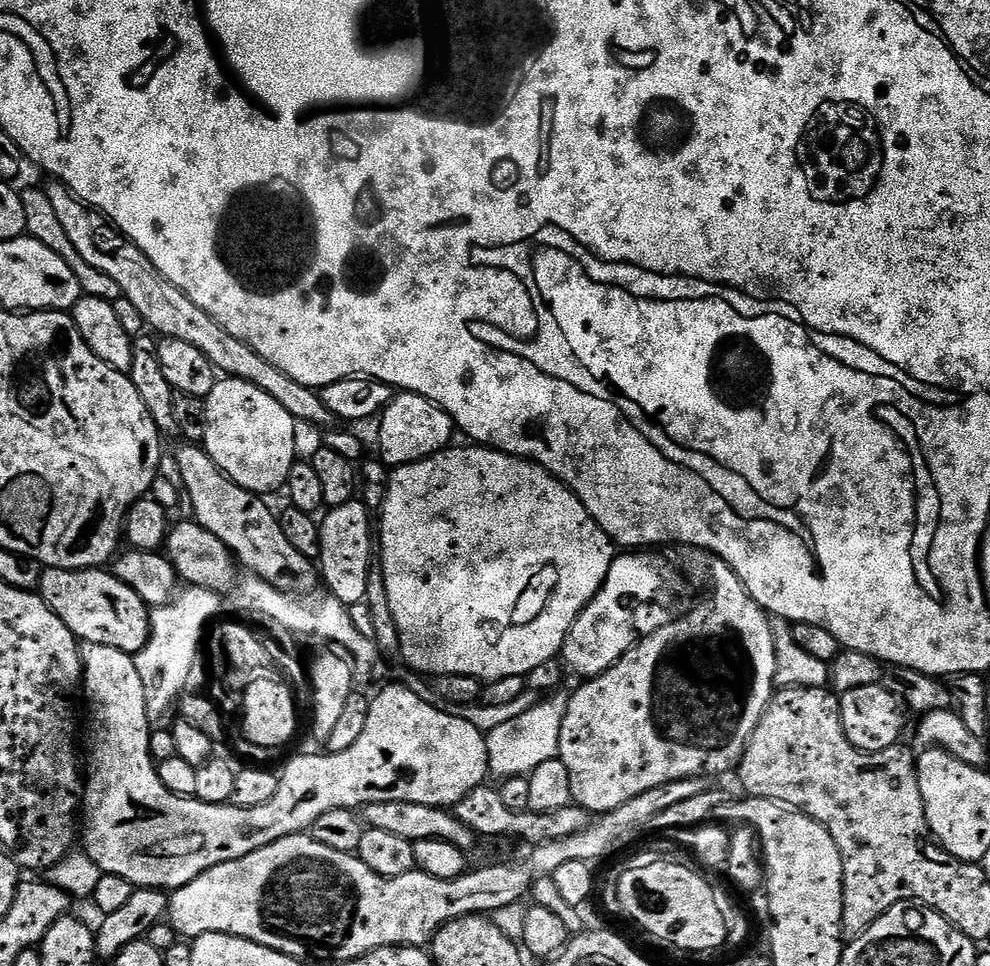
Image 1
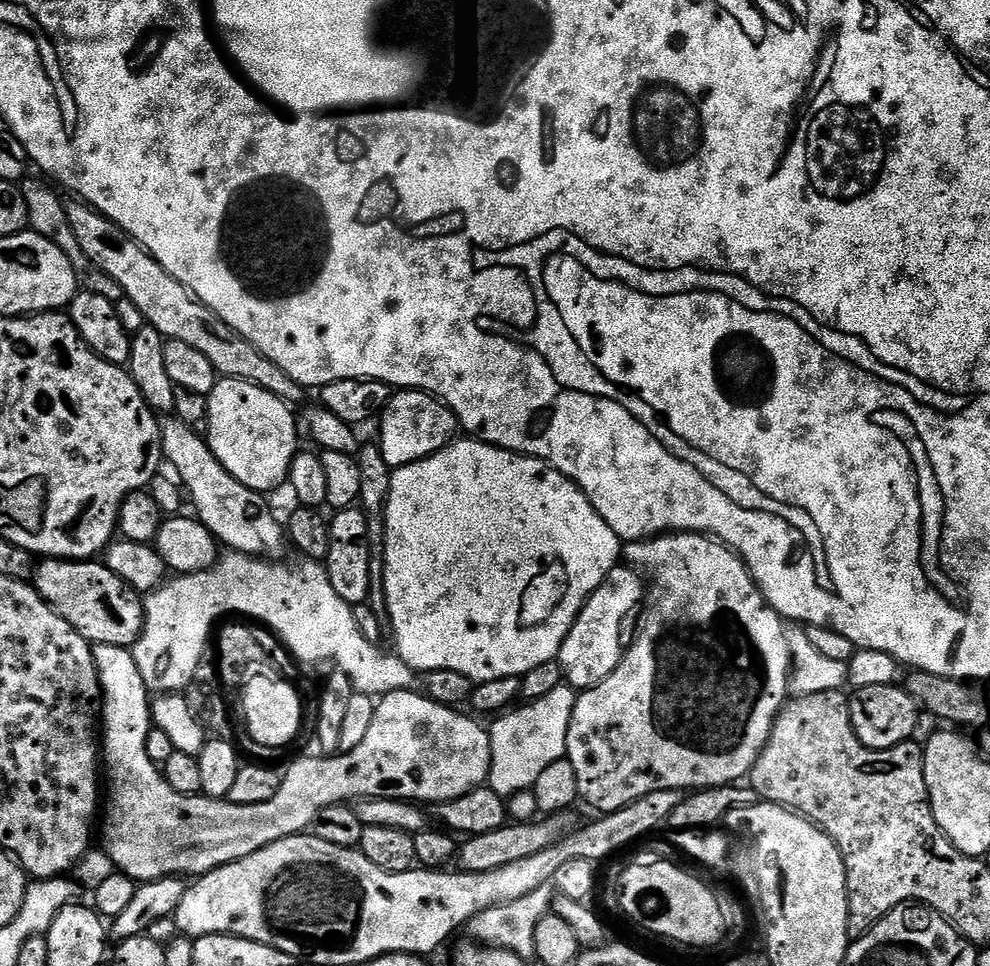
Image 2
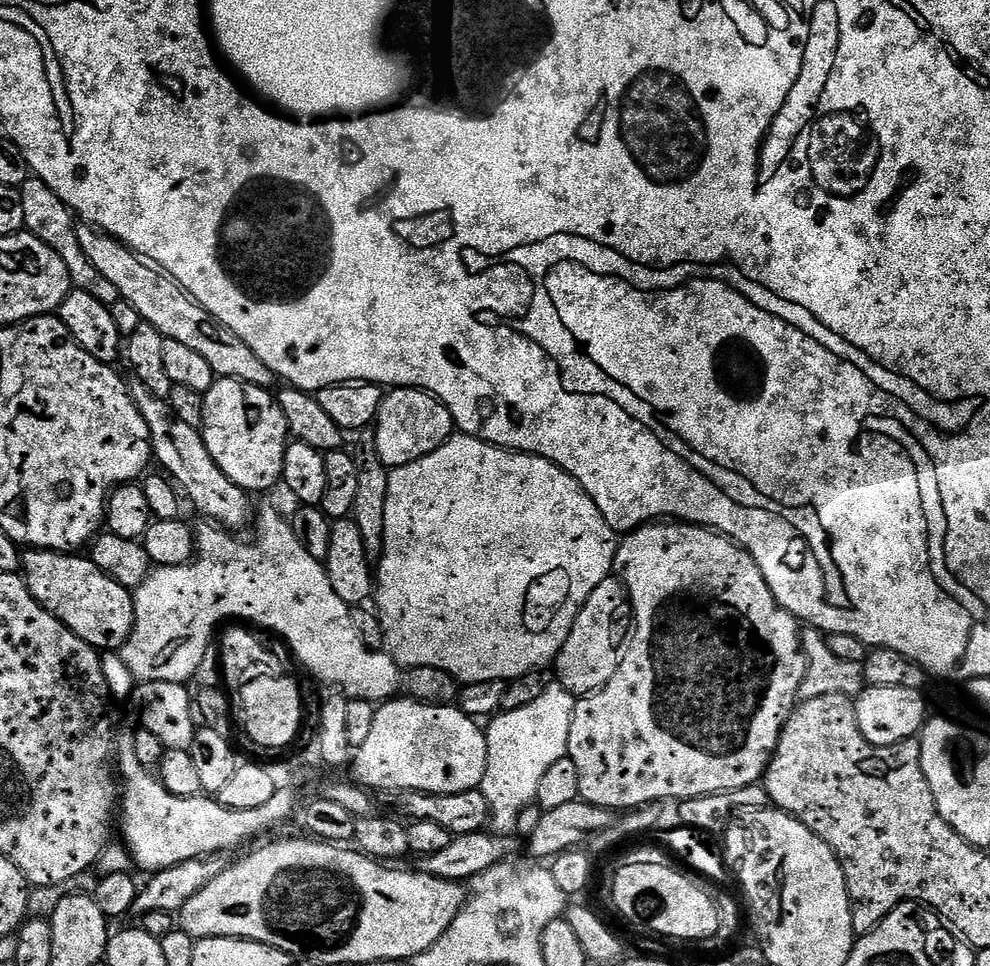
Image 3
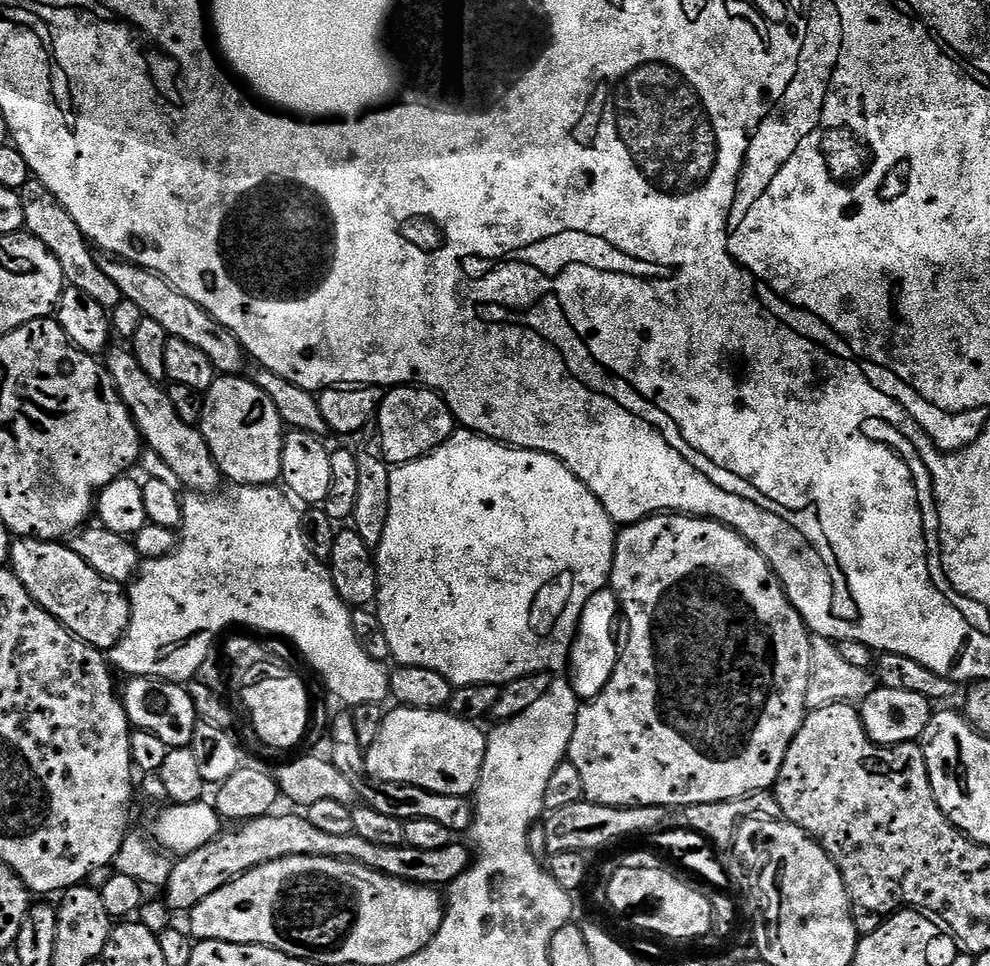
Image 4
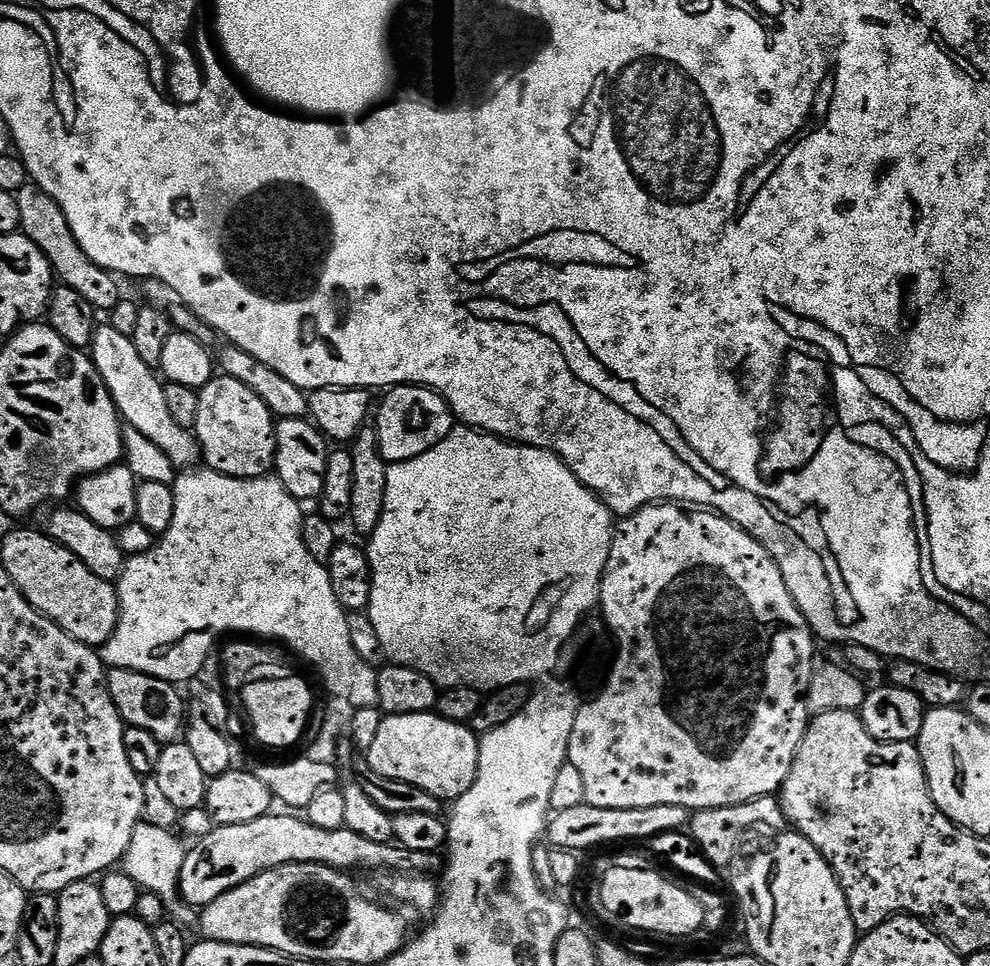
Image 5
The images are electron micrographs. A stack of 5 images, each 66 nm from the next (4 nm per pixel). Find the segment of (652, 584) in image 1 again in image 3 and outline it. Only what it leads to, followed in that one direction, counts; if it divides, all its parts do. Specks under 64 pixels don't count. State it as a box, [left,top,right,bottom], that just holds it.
[554,576,621,698]

